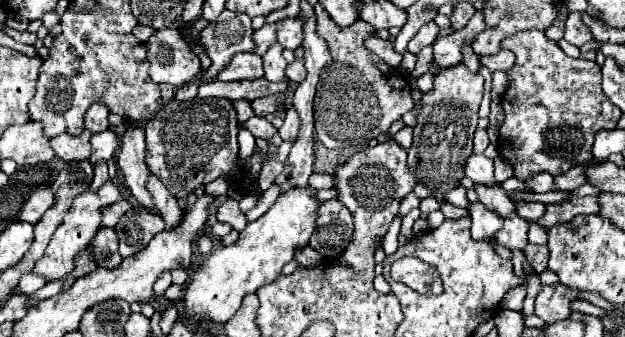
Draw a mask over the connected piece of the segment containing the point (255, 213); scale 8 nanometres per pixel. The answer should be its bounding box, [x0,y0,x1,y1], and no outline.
[246,183,280,222]

